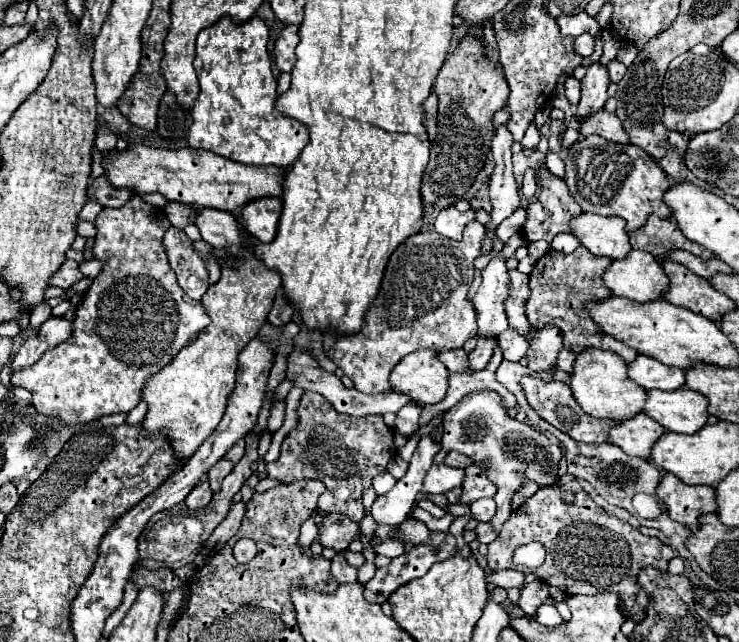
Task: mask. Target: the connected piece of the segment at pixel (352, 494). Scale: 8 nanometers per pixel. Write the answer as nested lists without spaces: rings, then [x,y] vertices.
[[[303,392],[297,408],[297,426],[285,436],[281,444],[281,456],[267,464],[269,478],[281,482],[295,482],[303,478],[321,480],[325,492],[319,496],[321,512],[339,512],[355,522],[361,522],[365,508],[361,504],[361,492],[371,486],[371,480],[385,472],[387,462],[397,454],[393,444],[393,430],[381,416],[353,418],[339,414],[321,394]]]

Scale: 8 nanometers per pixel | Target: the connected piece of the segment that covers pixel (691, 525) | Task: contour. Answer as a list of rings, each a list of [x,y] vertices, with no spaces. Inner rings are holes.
[[[665,474],[657,486],[657,498],[667,504],[667,512],[675,522],[695,532],[701,514],[717,512],[717,492],[713,486],[689,486],[673,474]]]

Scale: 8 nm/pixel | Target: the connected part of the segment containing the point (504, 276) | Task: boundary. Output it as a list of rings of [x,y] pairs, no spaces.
[[[499,252],[491,254],[491,262],[481,272],[481,286],[473,298],[477,312],[479,336],[497,336],[507,330],[505,300],[509,296],[509,270],[505,266],[507,258]]]

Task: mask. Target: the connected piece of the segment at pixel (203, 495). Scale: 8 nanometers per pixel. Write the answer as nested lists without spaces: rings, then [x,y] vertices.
[[[205,480],[205,482],[199,482],[199,484],[191,490],[191,494],[185,498],[185,506],[187,506],[189,510],[205,508],[205,506],[211,502],[211,498],[213,498],[213,492],[211,492],[211,488],[209,488],[209,482]]]

